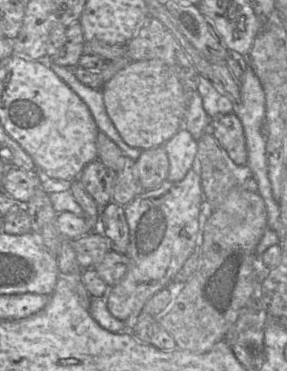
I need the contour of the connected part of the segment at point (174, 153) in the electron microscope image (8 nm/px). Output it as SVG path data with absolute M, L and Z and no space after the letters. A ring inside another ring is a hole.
M182 127L163 146L169 160L167 180L181 181L192 169L198 151L198 141Z

